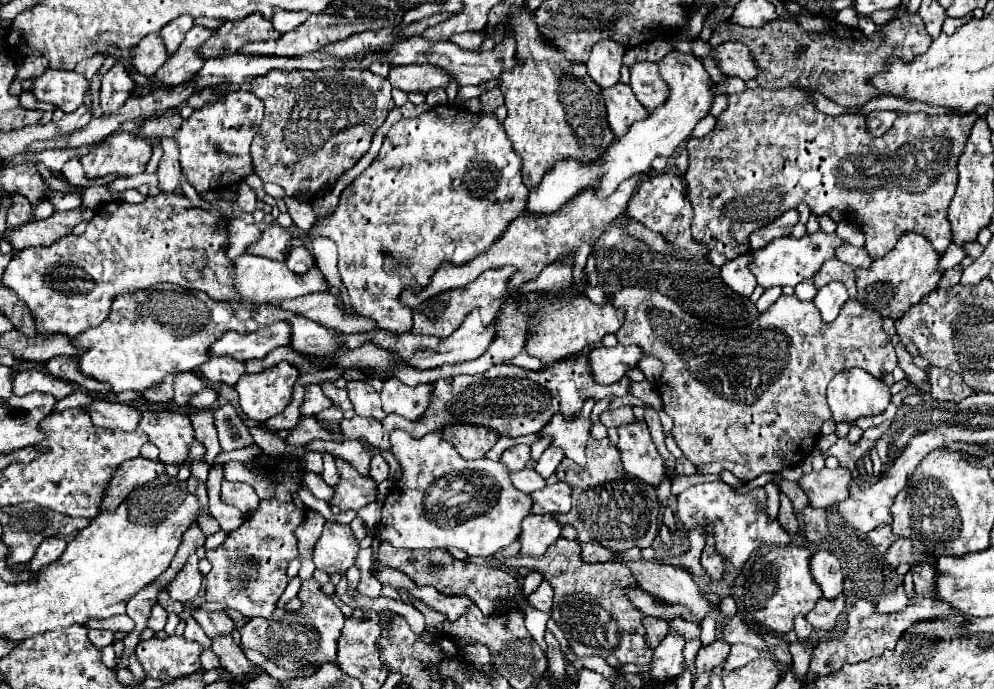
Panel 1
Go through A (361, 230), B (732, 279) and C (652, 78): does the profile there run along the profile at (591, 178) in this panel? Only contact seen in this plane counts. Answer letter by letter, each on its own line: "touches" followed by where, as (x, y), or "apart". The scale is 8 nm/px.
A: touches (525, 202)
B: apart
C: touches (666, 86)

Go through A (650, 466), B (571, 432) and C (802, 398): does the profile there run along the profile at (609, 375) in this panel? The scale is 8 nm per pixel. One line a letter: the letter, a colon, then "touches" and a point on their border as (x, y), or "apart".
A: apart
B: apart
C: touches (633, 344)

